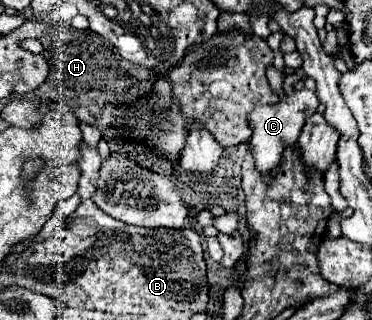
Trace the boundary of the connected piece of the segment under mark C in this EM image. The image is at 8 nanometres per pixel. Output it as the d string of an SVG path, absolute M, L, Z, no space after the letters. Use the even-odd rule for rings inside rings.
M303 87L303 89L293 89L291 93L279 95L277 105L259 105L257 109L251 111L249 125L253 127L253 135L249 139L249 149L253 151L255 165L261 173L267 173L275 165L279 165L281 155L283 155L283 147L297 143L299 133L303 129L303 121L311 113L317 111L317 105L319 105L319 99L317 99L315 91Z

